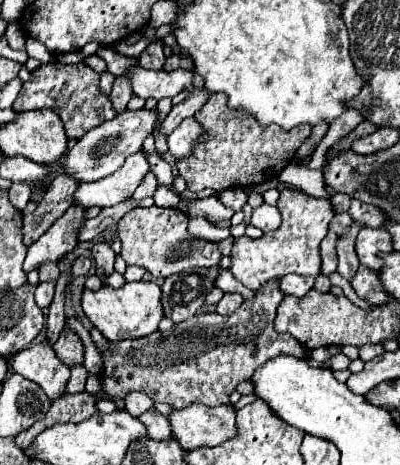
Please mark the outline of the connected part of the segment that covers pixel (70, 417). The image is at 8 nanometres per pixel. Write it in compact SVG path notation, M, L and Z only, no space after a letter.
M78 392L78 394L68 394L64 398L58 398L56 402L52 402L48 414L44 420L36 422L36 426L30 426L28 430L24 430L24 434L16 436L16 442L20 448L28 448L34 434L40 434L44 428L58 424L58 422L82 422L86 418L90 418L92 414L96 414L94 408L96 398L90 396L88 392Z

